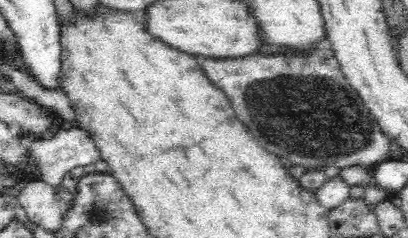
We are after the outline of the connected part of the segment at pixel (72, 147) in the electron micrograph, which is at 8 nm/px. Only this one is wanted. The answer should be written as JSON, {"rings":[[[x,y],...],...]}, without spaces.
{"rings":[[[71,127],[69,129],[59,129],[52,137],[52,139],[40,140],[29,139],[30,154],[32,154],[33,163],[38,163],[37,177],[42,182],[48,184],[50,187],[54,187],[56,196],[62,203],[62,181],[66,175],[71,174],[72,169],[76,167],[86,167],[87,165],[95,164],[100,161],[101,155],[97,145],[90,139],[90,136],[79,127]]]}

